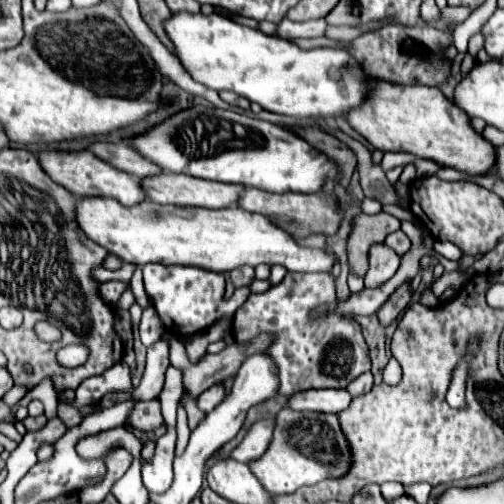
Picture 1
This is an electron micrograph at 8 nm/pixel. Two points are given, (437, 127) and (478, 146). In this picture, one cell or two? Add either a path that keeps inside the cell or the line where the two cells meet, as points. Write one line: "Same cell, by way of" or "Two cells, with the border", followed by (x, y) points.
Same cell, by way of (476, 152)

